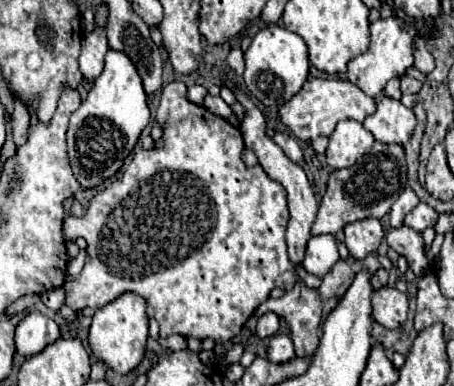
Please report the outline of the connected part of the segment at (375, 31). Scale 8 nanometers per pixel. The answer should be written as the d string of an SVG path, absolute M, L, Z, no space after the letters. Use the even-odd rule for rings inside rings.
M391 16L385 20L381 18L381 20L373 22L369 28L369 36L371 36L369 50L365 54L359 54L357 58L353 58L347 66L349 82L359 86L371 98L379 96L383 92L385 84L393 76L403 76L407 72L407 68L413 66L413 36L415 34L419 34L419 30L401 18Z

